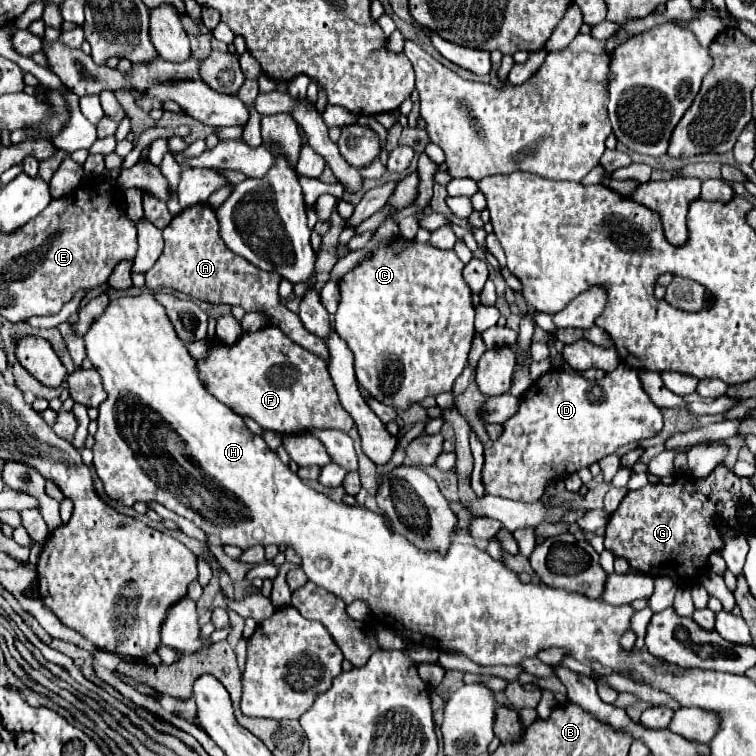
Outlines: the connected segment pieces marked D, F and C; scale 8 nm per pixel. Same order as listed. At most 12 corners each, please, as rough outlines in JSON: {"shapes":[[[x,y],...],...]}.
{"shapes":[[[551,369],[485,449],[485,491],[549,479],[657,435],[639,375]],[[277,327],[211,345],[209,391],[281,435],[349,431],[327,363]],[[379,245],[339,283],[359,385],[451,391],[475,335],[455,251]]]}

